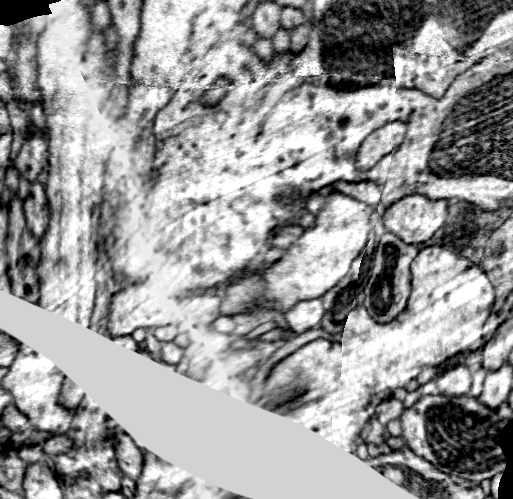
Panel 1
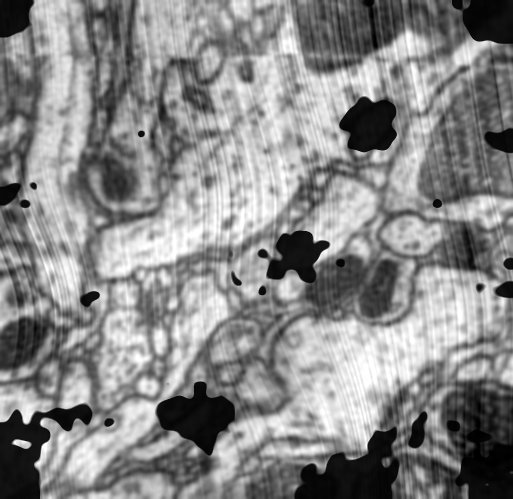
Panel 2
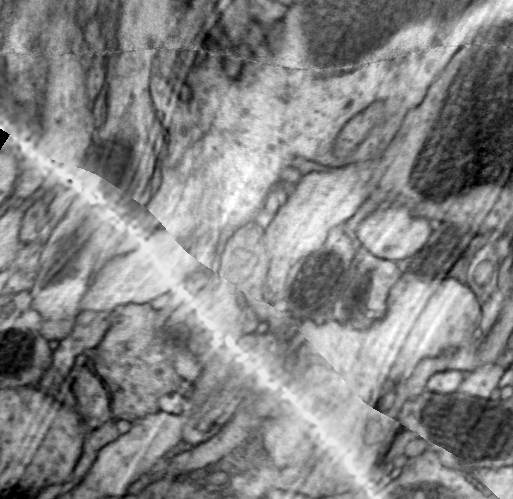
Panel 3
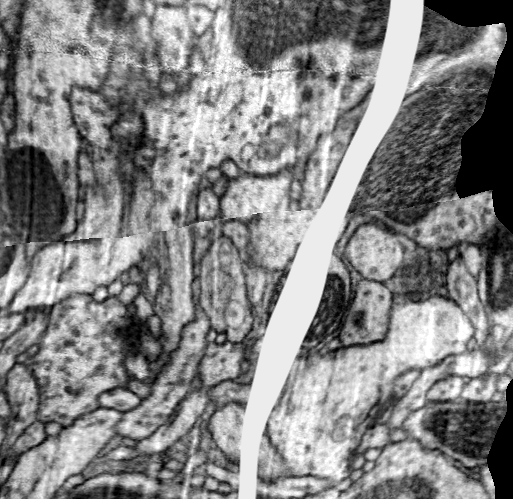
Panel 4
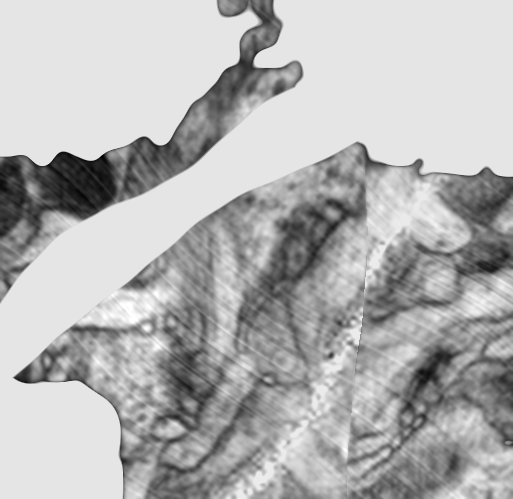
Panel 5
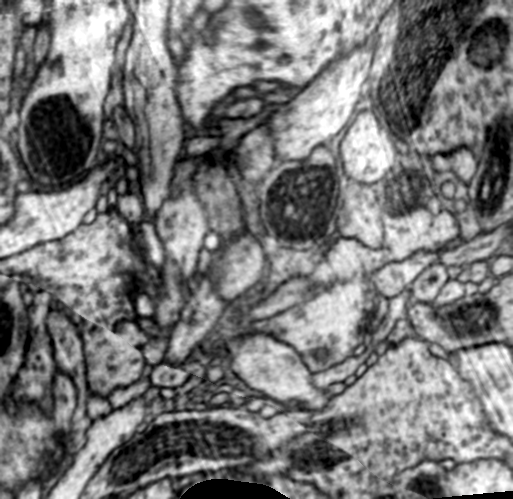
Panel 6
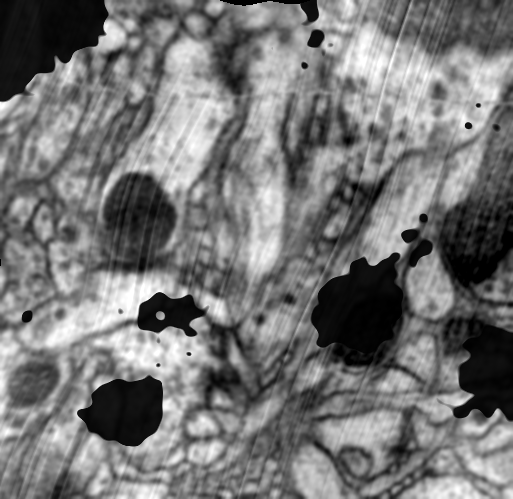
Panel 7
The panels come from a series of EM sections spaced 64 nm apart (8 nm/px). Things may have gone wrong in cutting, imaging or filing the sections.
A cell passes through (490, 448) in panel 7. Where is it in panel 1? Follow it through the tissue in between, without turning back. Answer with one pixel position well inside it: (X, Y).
(497, 388)

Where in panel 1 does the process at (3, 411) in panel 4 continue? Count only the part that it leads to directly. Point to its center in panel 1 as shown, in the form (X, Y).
(10, 471)

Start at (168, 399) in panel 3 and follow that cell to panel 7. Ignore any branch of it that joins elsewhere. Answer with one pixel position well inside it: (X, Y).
(201, 424)

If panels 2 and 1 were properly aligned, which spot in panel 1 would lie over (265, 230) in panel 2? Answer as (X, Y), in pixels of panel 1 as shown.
(250, 254)

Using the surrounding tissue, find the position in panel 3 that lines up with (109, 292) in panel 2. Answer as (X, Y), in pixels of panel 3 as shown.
(113, 314)

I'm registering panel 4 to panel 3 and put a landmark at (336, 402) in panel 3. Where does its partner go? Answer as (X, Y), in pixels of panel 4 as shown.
(308, 405)

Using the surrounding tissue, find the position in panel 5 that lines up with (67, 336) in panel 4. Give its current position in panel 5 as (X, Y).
(115, 363)

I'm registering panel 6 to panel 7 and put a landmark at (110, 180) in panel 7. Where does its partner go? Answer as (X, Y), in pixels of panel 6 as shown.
(27, 104)

